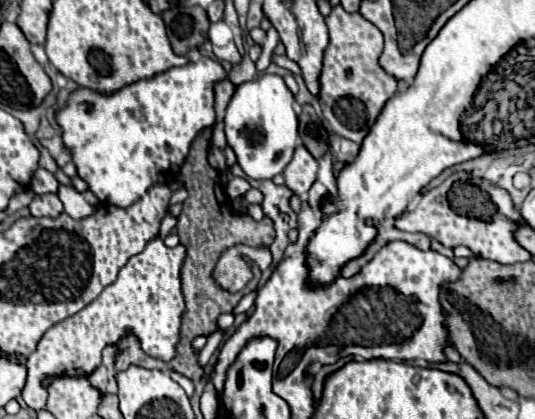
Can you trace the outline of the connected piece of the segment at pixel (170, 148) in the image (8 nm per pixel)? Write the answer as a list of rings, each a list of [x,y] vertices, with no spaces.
[[[202,56],[198,62],[170,68],[142,82],[132,82],[114,94],[98,94],[96,90],[86,90],[84,86],[70,92],[66,106],[60,108],[54,118],[62,130],[64,148],[70,150],[76,172],[82,180],[86,180],[90,192],[100,202],[126,208],[146,194],[152,184],[170,184],[178,174],[194,136],[198,136],[202,128],[214,124],[214,82],[224,78],[228,78],[224,68]]]

